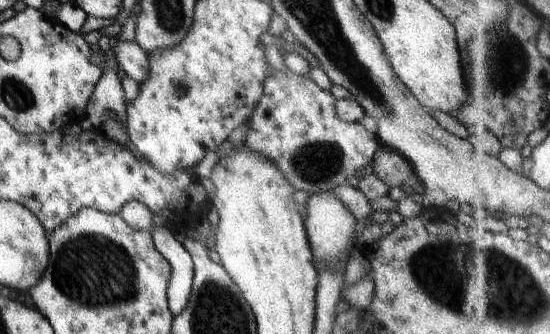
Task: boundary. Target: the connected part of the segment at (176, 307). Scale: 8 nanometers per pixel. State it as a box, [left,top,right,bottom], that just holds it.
[151,227,194,317]

